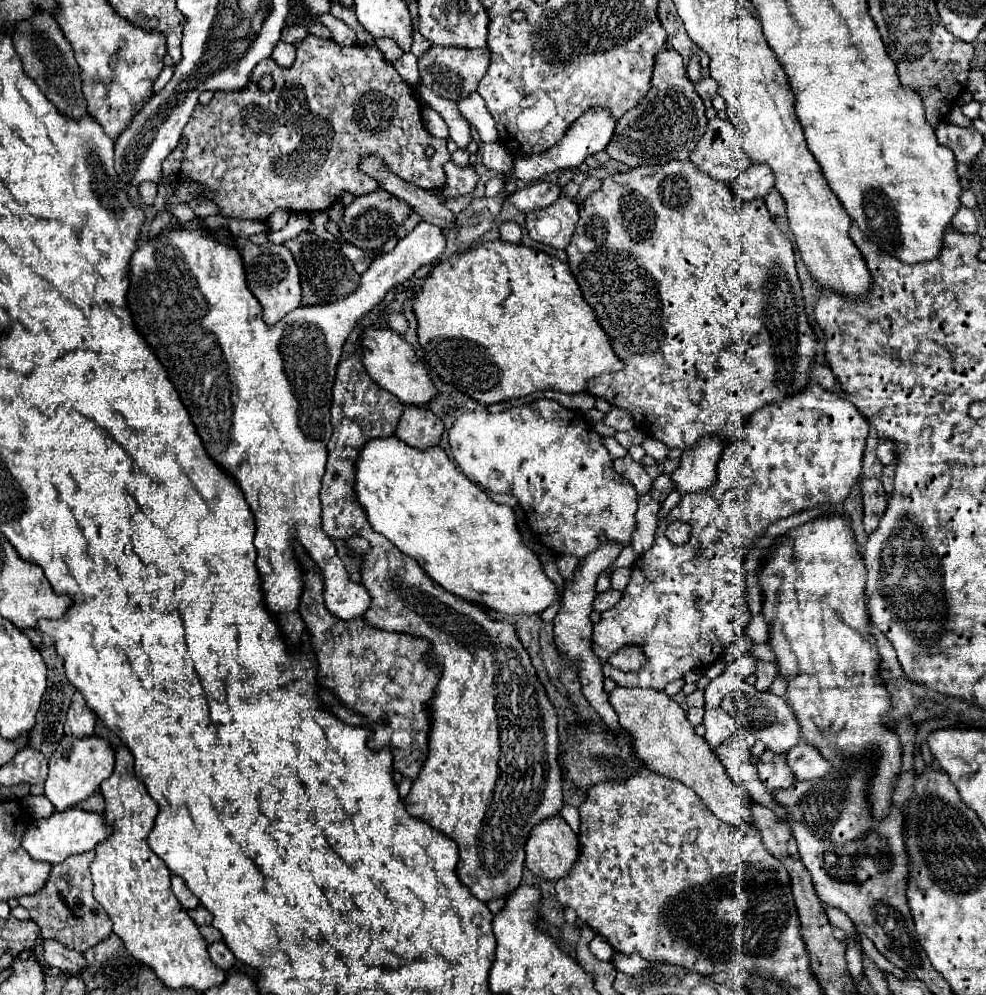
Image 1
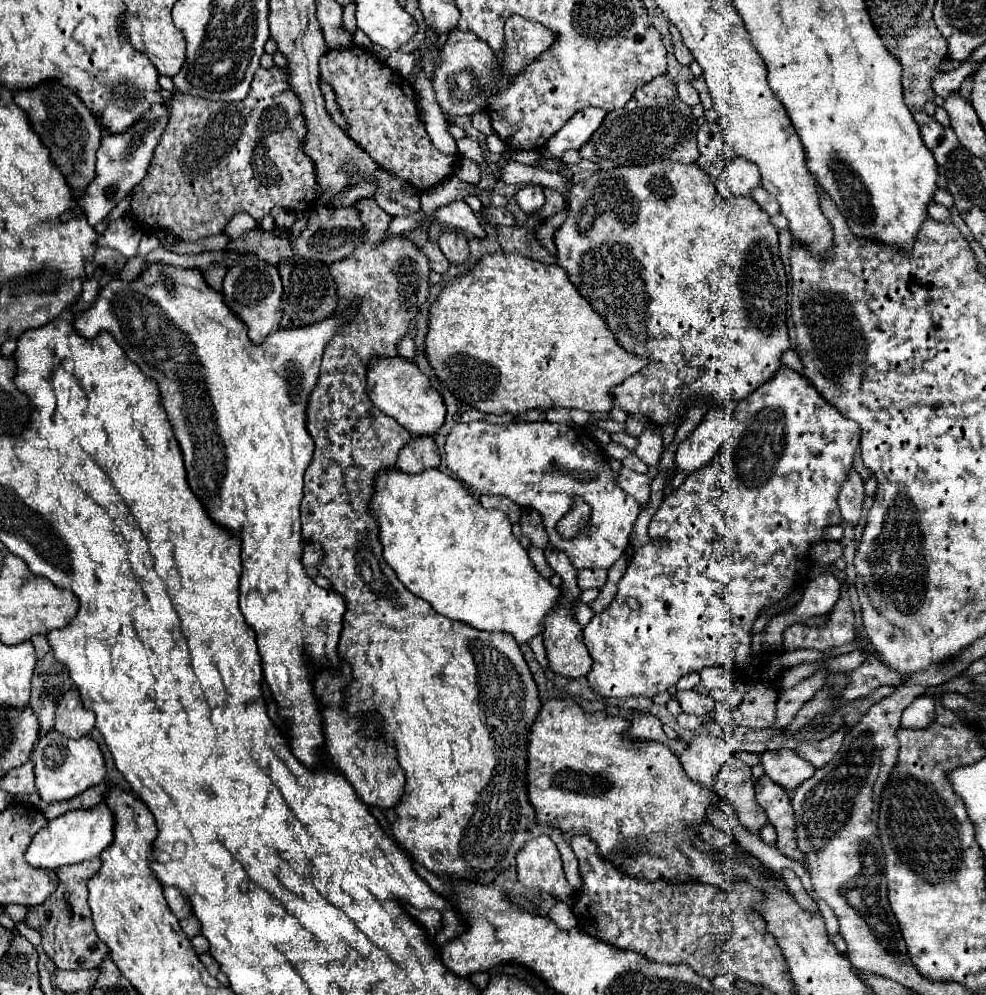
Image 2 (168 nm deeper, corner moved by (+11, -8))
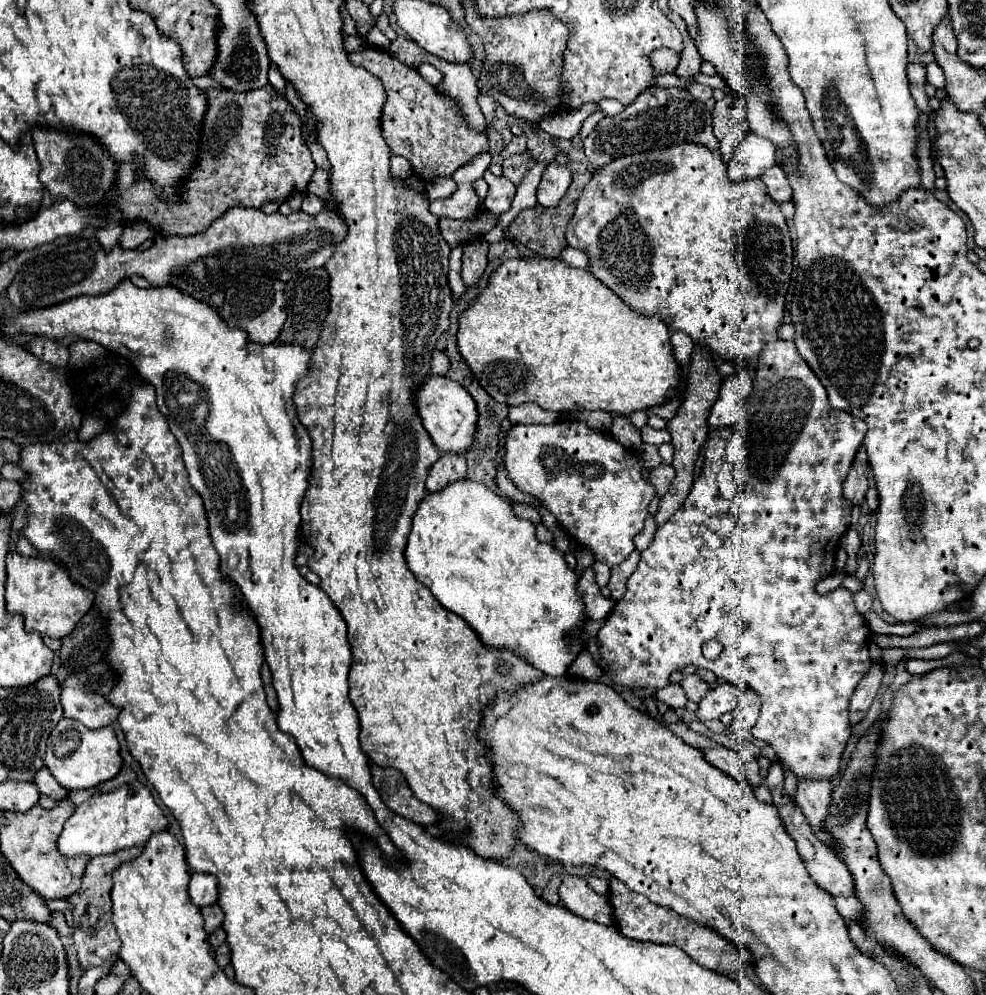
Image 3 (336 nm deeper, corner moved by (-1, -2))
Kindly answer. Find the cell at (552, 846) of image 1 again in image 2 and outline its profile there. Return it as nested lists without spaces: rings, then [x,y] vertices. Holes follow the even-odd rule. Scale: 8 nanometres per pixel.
[[[540,835],[526,843],[516,855],[516,873],[518,881],[526,887],[536,887],[540,891],[546,891],[554,895],[556,899],[572,905],[574,889],[570,889],[564,871],[562,861],[556,845],[550,837]]]

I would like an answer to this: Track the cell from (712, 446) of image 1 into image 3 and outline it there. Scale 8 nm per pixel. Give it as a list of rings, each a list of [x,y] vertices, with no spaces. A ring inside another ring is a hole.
[[[746,367],[726,377],[720,387],[720,397],[710,411],[710,429],[720,429],[724,425],[736,425],[740,417],[744,417],[746,399],[752,391],[752,379]],[[742,379],[742,381],[738,381]],[[748,379],[748,381],[746,381]]]

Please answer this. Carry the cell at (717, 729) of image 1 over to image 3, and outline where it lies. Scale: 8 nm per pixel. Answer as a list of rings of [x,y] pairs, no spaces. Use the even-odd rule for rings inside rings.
[[[696,673],[694,675],[684,675],[682,681],[680,681],[680,685],[686,691],[686,697],[690,701],[696,701],[696,703],[700,703],[700,699],[708,693],[708,685]]]

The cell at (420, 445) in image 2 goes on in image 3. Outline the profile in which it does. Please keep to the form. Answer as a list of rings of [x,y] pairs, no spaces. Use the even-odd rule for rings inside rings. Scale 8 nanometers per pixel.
[[[442,453],[428,473],[426,489],[440,491],[442,487],[462,479],[466,479],[466,459],[456,453]]]

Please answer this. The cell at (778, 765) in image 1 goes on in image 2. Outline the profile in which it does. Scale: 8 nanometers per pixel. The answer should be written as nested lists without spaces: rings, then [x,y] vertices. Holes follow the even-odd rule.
[[[762,775],[756,781],[756,801],[766,811],[768,821],[778,831],[778,849],[796,861],[804,861],[804,855],[800,853],[796,845],[794,835],[794,811],[790,805],[788,791],[784,791],[778,783],[772,783],[770,777]]]

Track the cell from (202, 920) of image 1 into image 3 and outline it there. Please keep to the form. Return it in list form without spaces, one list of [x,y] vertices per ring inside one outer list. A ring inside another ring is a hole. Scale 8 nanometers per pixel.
[[[208,905],[208,907],[202,907],[200,911],[202,911],[202,917],[204,917],[204,921],[206,921],[204,927],[206,927],[208,933],[212,933],[214,929],[218,929],[218,927],[222,925],[224,913],[222,913],[222,909],[220,909],[218,905]]]

